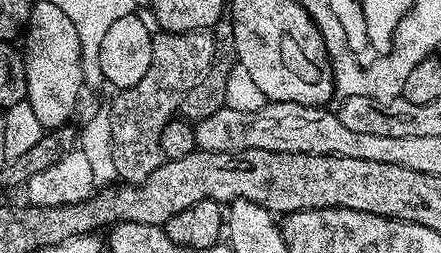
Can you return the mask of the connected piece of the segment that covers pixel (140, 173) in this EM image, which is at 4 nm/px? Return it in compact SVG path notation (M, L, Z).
M158 32L151 38L153 63L141 78L141 83L122 90L109 105L112 121L112 151L116 175L120 182L139 185L165 160L161 149L161 131L179 113L179 103L201 83L213 63L216 34Z

